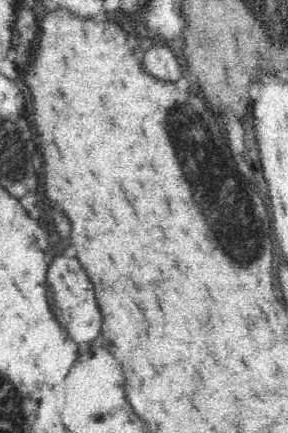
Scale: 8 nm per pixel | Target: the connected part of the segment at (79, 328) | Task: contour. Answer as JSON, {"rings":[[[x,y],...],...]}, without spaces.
{"rings":[[[55,257],[49,263],[47,287],[47,300],[49,300],[51,311],[61,328],[77,344],[93,343],[93,339],[97,339],[101,333],[101,311],[97,307],[93,285],[87,279],[81,263],[71,257]]]}

